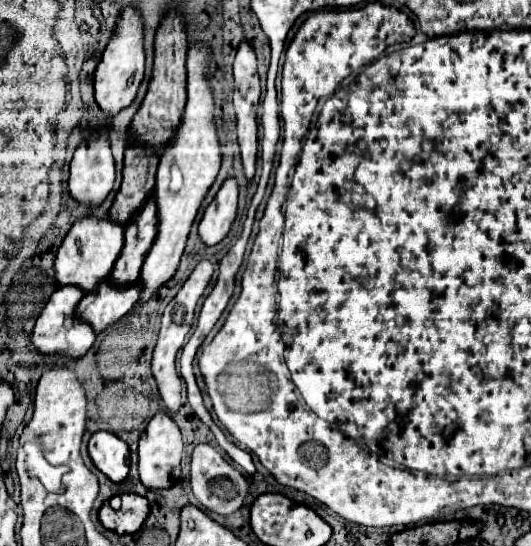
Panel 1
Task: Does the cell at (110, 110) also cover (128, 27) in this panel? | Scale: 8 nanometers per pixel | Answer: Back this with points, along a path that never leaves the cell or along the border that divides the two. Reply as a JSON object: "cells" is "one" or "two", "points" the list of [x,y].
{"cells":"one","points":[[120,69]]}

